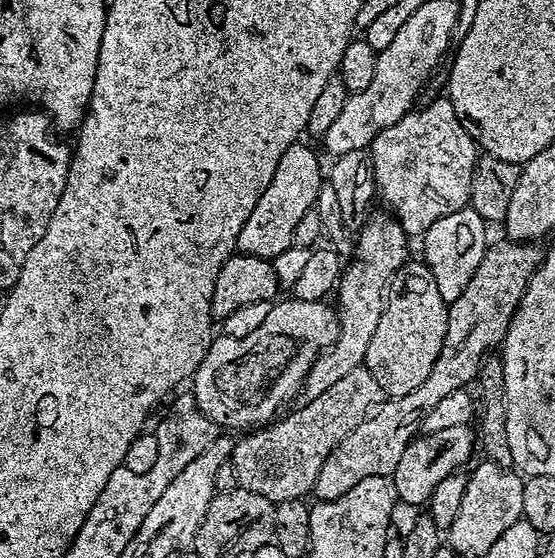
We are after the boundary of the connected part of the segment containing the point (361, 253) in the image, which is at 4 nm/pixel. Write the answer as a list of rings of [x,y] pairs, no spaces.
[[[371,215],[366,223],[357,229],[358,248],[356,244],[352,252],[352,259],[343,267],[342,276],[338,280],[336,289],[338,338],[323,351],[322,355],[318,357],[318,361],[308,370],[300,393],[303,401],[320,398],[320,394],[324,394],[324,390],[328,390],[328,386],[340,382],[340,378],[344,378],[344,374],[348,374],[348,370],[363,367],[368,354],[368,342],[372,342],[372,334],[376,334],[380,314],[384,314],[386,297],[390,291],[390,279],[408,260],[406,232],[393,215],[385,215]]]

